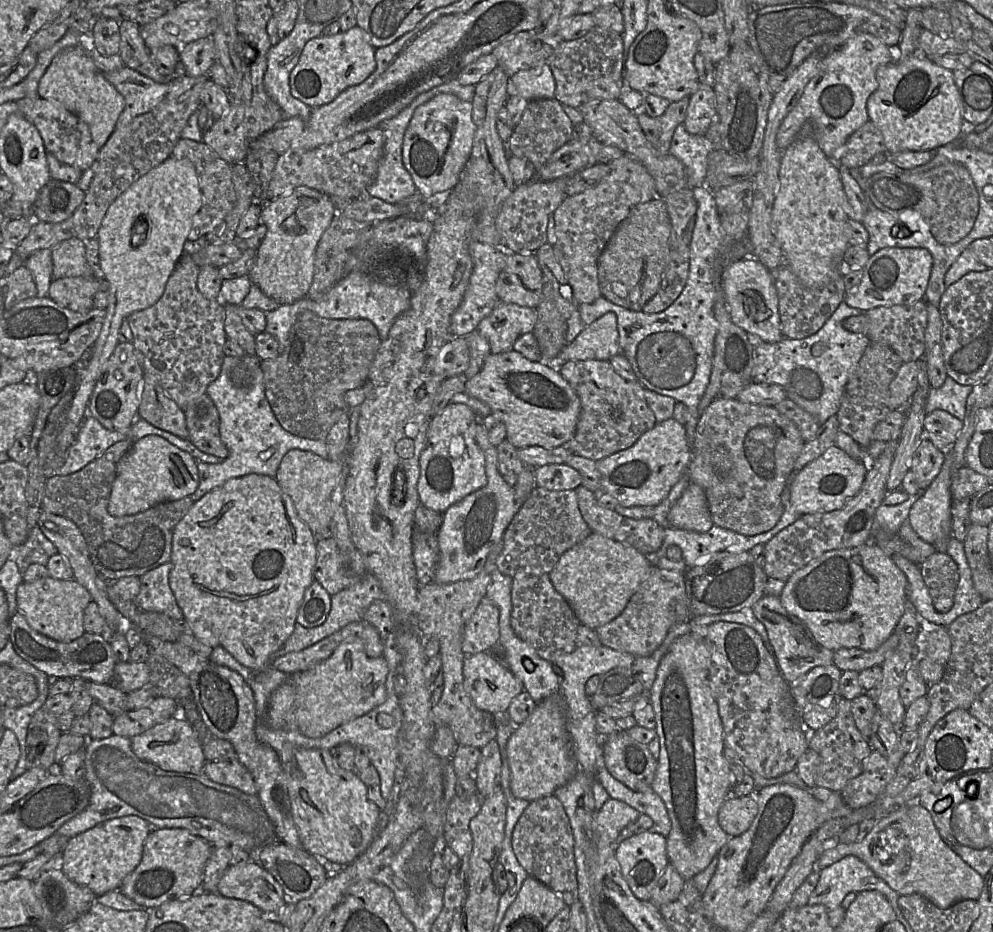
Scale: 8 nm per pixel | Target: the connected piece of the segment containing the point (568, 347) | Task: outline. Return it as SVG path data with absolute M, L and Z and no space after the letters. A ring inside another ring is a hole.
M608 312L595 320L578 334L570 343L567 343L561 352L550 362L551 366L561 367L568 360L608 360L620 353L619 332L617 316Z

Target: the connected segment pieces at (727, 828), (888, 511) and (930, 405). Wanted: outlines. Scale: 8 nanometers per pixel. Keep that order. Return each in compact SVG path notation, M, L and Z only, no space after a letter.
M754 795L729 796L718 813L718 822L723 831L730 837L737 837L746 832L758 812Z
M919 489L916 495L910 495L906 501L898 505L886 506L884 504L881 504L875 512L874 522L872 526L872 536L870 536L866 544L874 544L873 533L875 531L875 528L883 529L886 532L899 532L901 524L905 521L908 521L908 515L910 513L911 507L923 495L924 491L925 490Z
M947 376L940 388L930 388L925 405L926 414L940 409L963 421L966 414L967 398L972 389L973 386L961 385Z

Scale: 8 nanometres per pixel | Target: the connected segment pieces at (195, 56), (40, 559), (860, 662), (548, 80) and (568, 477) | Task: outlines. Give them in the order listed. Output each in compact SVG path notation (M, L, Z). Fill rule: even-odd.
M208 36L188 43L180 54L187 76L198 77L207 74L217 61L213 38Z
M36 525L29 532L24 544L14 548L12 559L16 562L20 573L24 574L31 564L37 563L47 566L50 557L56 553L58 553L56 546Z
M892 633L878 649L873 651L859 648L840 648L833 653L833 663L842 672L848 670L860 672L875 665L882 665L898 643L898 635Z
M548 63L520 70L510 77L512 91L527 101L555 97L556 82Z
M546 464L534 469L536 486L548 490L575 490L581 485L581 475L573 467L563 464Z

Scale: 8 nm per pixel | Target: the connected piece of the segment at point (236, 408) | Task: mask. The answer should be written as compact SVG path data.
M225 355L221 372L208 386L207 394L218 410L220 437L229 455L217 464L197 462L199 484L195 492L189 496L193 502L232 478L248 474L275 478L283 457L292 449L311 451L323 458L329 458L326 440L299 437L280 425L266 397L261 360L257 355Z

